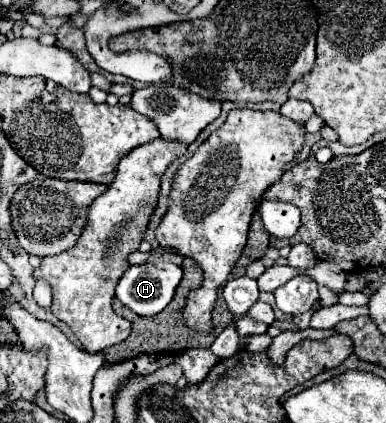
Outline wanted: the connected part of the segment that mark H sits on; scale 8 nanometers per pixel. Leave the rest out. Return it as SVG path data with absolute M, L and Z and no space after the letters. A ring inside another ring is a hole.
M160 260L158 262L144 262L140 266L130 266L124 272L124 278L120 278L120 282L116 286L116 298L124 306L134 310L138 316L154 316L162 308L168 306L180 280L182 280L182 268L180 266L176 266L172 262L160 262Z

